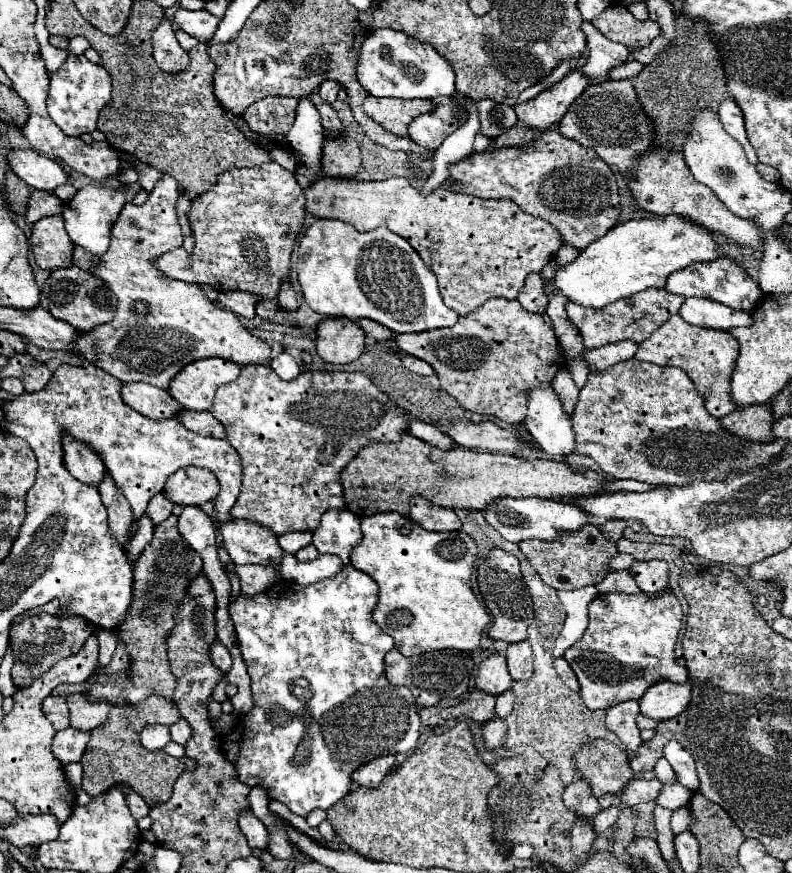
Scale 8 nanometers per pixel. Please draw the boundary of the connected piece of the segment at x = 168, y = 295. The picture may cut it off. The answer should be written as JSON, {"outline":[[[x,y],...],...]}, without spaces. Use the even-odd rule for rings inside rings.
{"outline":[[[165,174],[143,206],[125,204],[111,230],[109,250],[91,270],[117,296],[117,314],[113,322],[83,334],[73,350],[121,382],[147,382],[165,390],[185,364],[199,358],[217,356],[247,366],[267,364],[271,356],[271,348],[243,328],[237,314],[213,304],[199,284],[171,280],[155,268],[159,256],[183,246],[175,214],[177,198],[177,180]]]}

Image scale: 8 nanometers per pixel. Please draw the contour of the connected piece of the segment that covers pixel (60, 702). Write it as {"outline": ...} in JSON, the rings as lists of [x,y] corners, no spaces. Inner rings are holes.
{"outline":[[[59,694],[59,696],[49,696],[43,702],[43,710],[47,714],[47,718],[51,720],[55,730],[63,730],[69,726],[69,708],[67,708],[67,696]]]}

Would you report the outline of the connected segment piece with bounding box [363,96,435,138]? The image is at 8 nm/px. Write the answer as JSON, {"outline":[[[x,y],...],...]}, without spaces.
{"outline":[[[367,96],[363,102],[363,110],[369,118],[379,122],[385,130],[393,132],[395,136],[405,138],[407,126],[411,118],[433,110],[435,106],[429,100],[399,100],[399,98],[375,98]]]}

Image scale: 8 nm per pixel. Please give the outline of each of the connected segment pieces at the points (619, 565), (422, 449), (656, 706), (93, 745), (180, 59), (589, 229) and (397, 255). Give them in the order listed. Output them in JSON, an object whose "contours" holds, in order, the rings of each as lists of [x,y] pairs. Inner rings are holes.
{"contours":[[[[617,554],[615,558],[609,560],[609,570],[611,572],[619,572],[619,570],[629,570],[631,562],[635,562],[635,558],[631,554]]],[[[403,434],[399,442],[373,442],[359,450],[359,454],[343,468],[341,472],[341,486],[343,486],[343,498],[347,508],[357,514],[359,518],[377,514],[377,512],[397,512],[403,516],[409,516],[409,502],[415,494],[427,498],[429,502],[435,502],[435,506],[443,508],[465,508],[465,510],[483,510],[487,502],[499,498],[499,496],[513,496],[513,498],[525,498],[525,496],[537,496],[537,498],[553,498],[553,500],[569,500],[573,496],[591,496],[603,492],[605,480],[593,472],[577,472],[577,468],[569,468],[565,462],[557,460],[523,460],[509,454],[481,454],[467,448],[455,448],[455,450],[439,450],[411,434]]],[[[659,680],[641,696],[641,712],[653,720],[669,720],[679,716],[691,702],[691,684]]],[[[153,694],[151,698],[139,704],[127,704],[121,702],[119,706],[113,706],[107,720],[91,732],[91,740],[85,748],[85,754],[81,758],[83,766],[83,782],[81,788],[89,796],[97,796],[107,792],[113,784],[125,782],[129,784],[143,800],[147,800],[151,806],[165,802],[173,794],[173,784],[175,780],[185,772],[185,770],[195,770],[197,762],[191,758],[179,759],[169,756],[163,749],[154,752],[145,750],[139,744],[139,730],[145,724],[163,724],[170,726],[181,720],[181,714],[177,706],[166,700],[159,694]],[[127,711],[129,711],[127,716]],[[132,711],[135,711],[132,713]]],[[[163,16],[159,28],[153,32],[153,58],[157,66],[169,74],[183,70],[183,66],[189,64],[189,56],[179,46],[169,16]]],[[[545,130],[537,140],[531,140],[527,146],[473,152],[467,158],[449,166],[449,180],[451,182],[445,184],[451,190],[463,194],[495,200],[499,198],[513,200],[523,212],[551,222],[559,230],[563,244],[571,244],[577,250],[585,250],[591,242],[603,238],[619,222],[621,214],[619,190],[611,168],[593,150],[587,150],[577,142],[571,142],[569,138],[559,136],[557,130]]],[[[317,220],[307,230],[299,244],[299,260],[297,260],[297,278],[301,284],[303,300],[311,310],[331,316],[331,318],[371,318],[395,334],[403,332],[423,332],[431,328],[453,326],[459,320],[459,314],[447,308],[441,300],[435,274],[419,254],[413,250],[405,238],[393,234],[389,228],[379,226],[369,232],[357,232],[351,224],[341,220]]]]}

